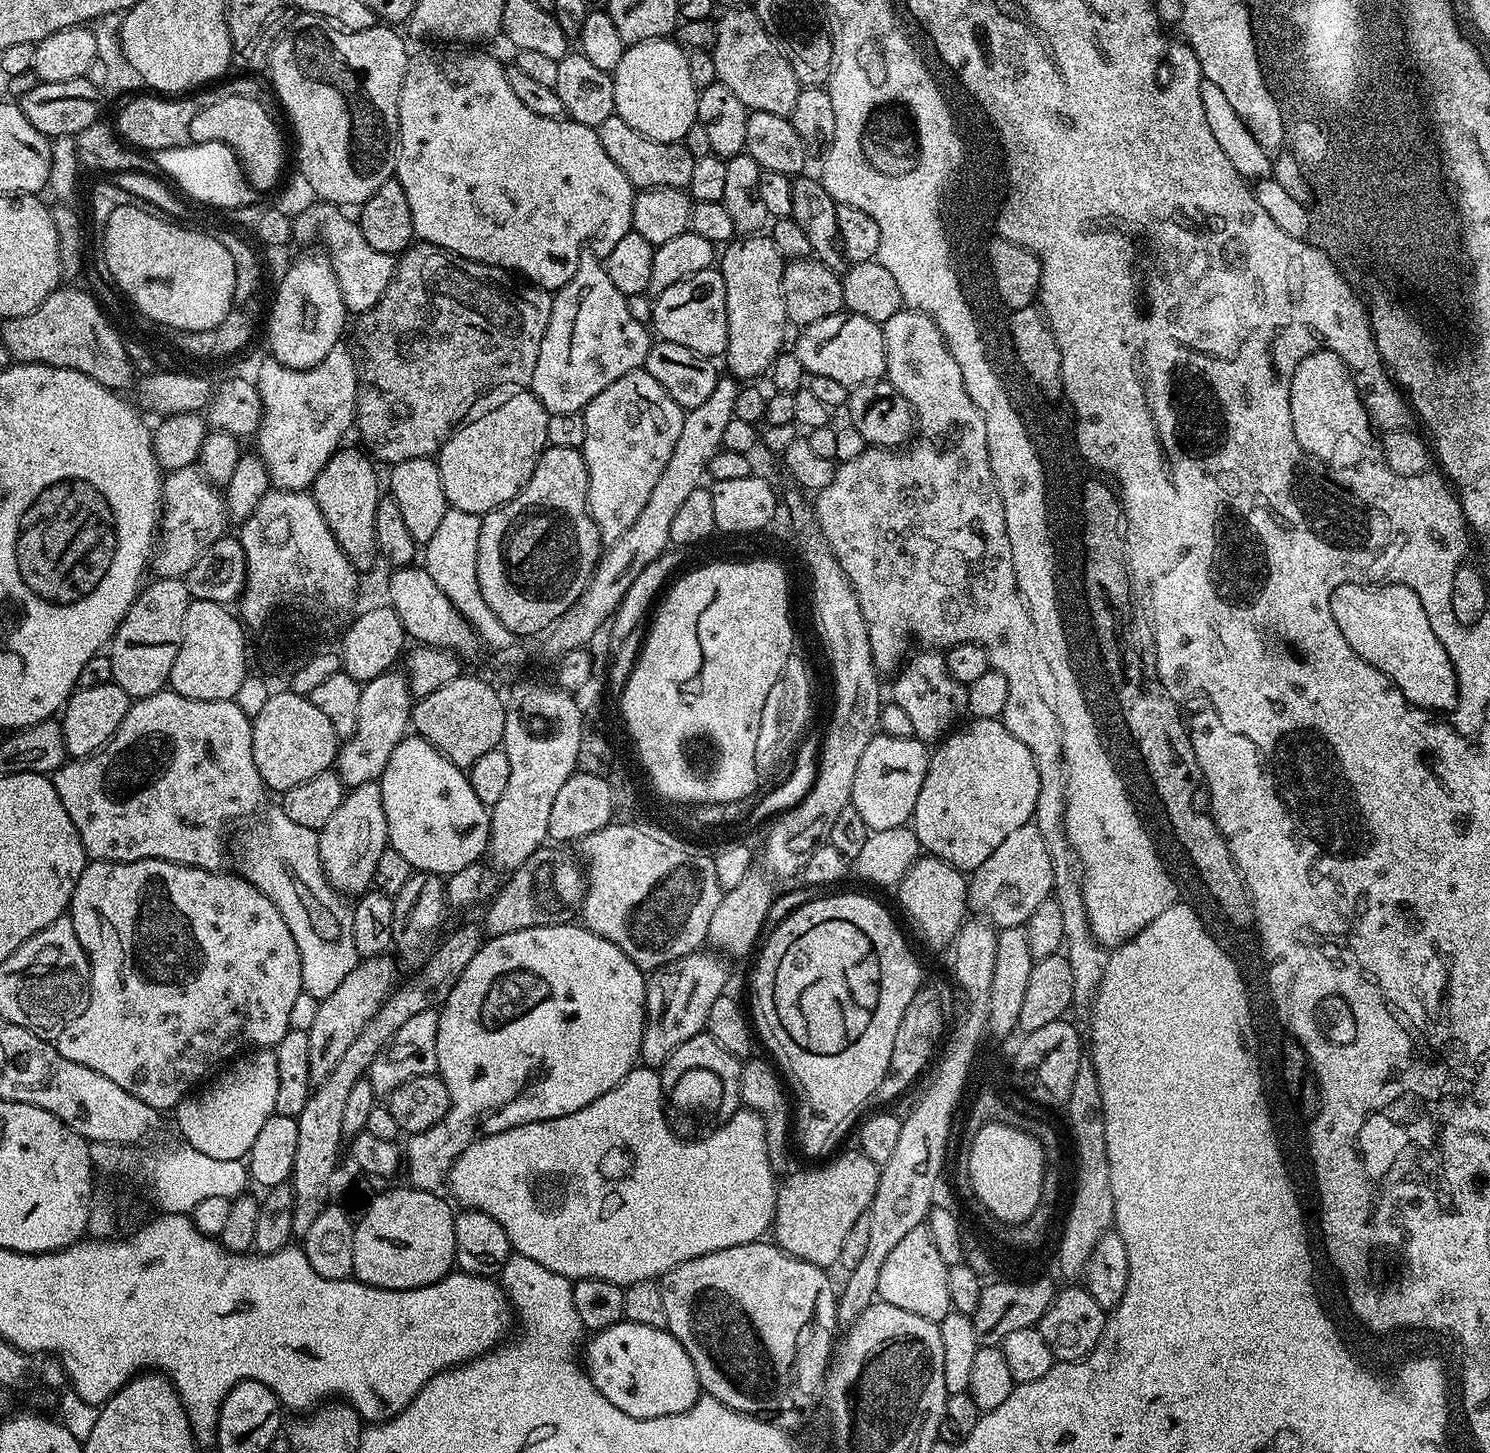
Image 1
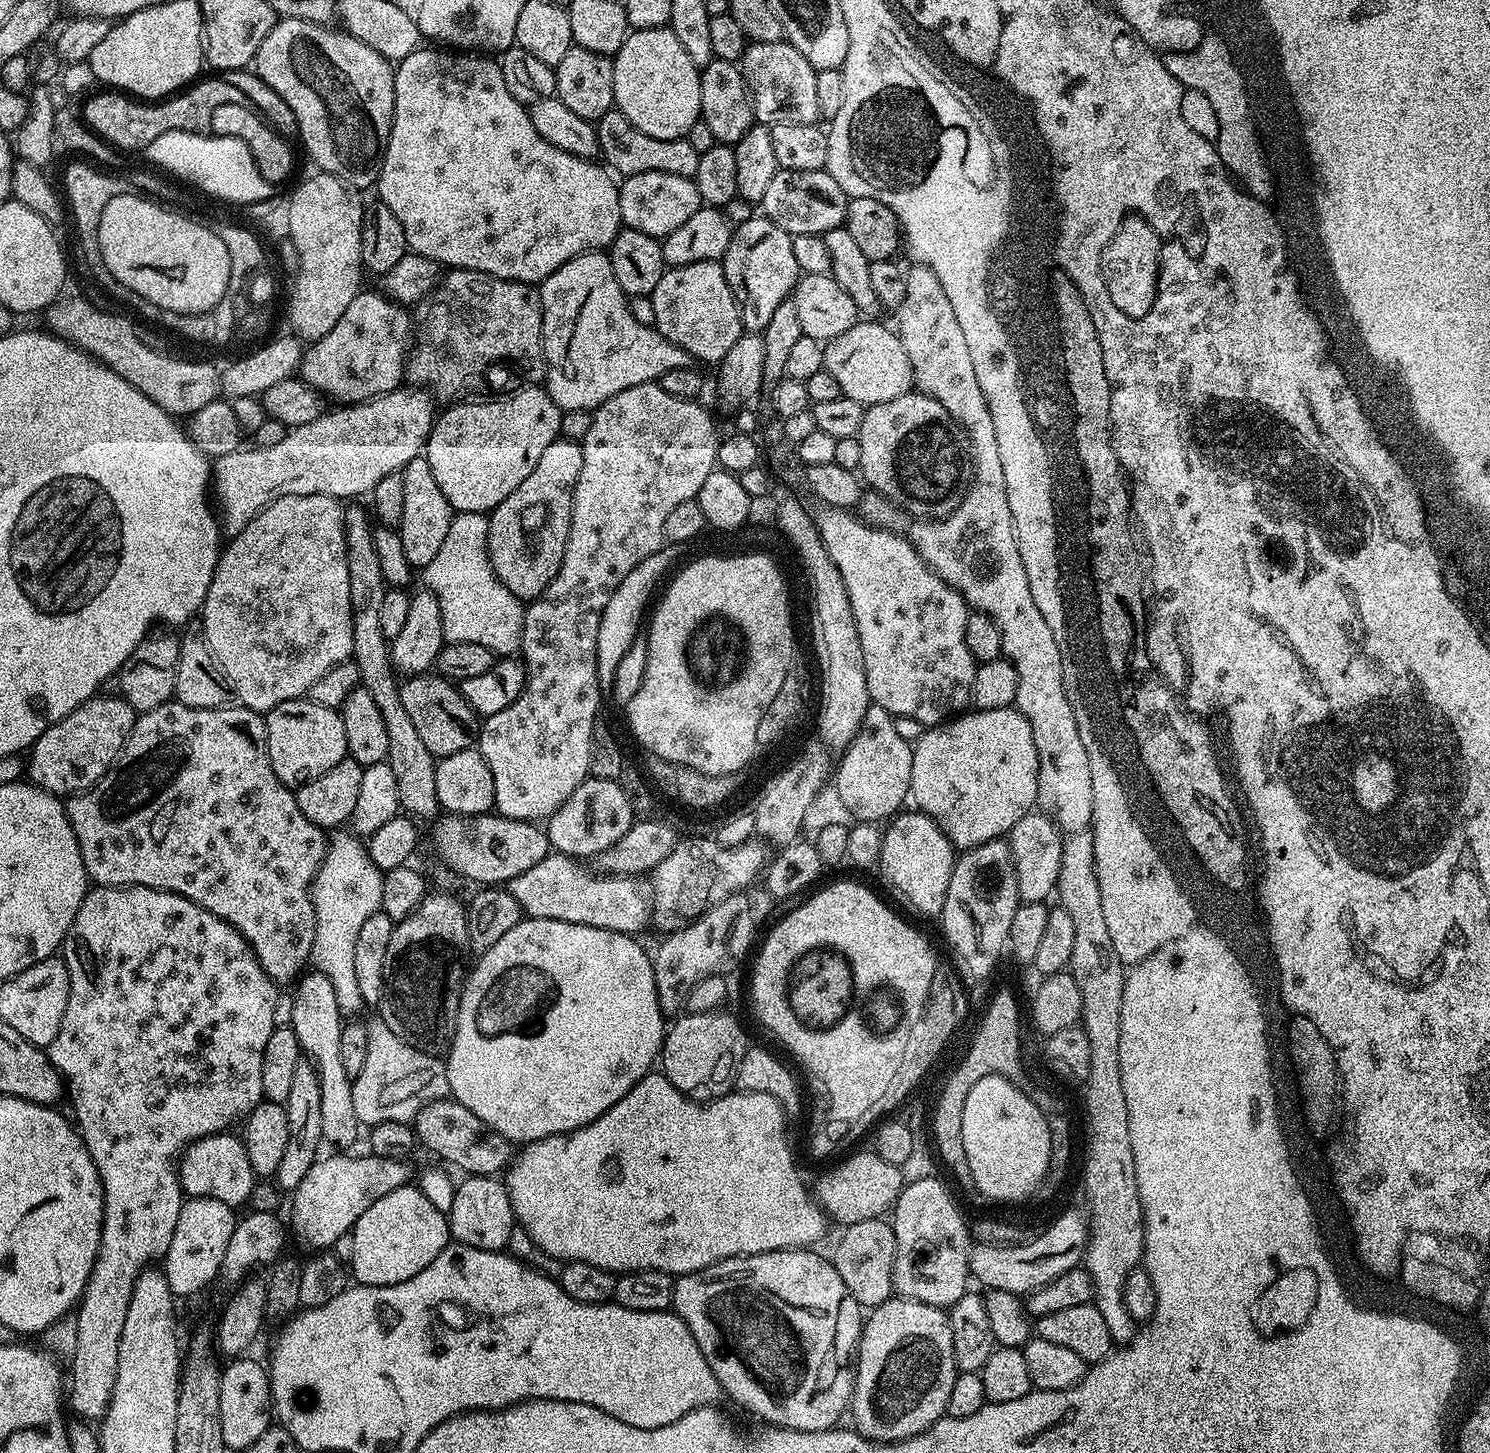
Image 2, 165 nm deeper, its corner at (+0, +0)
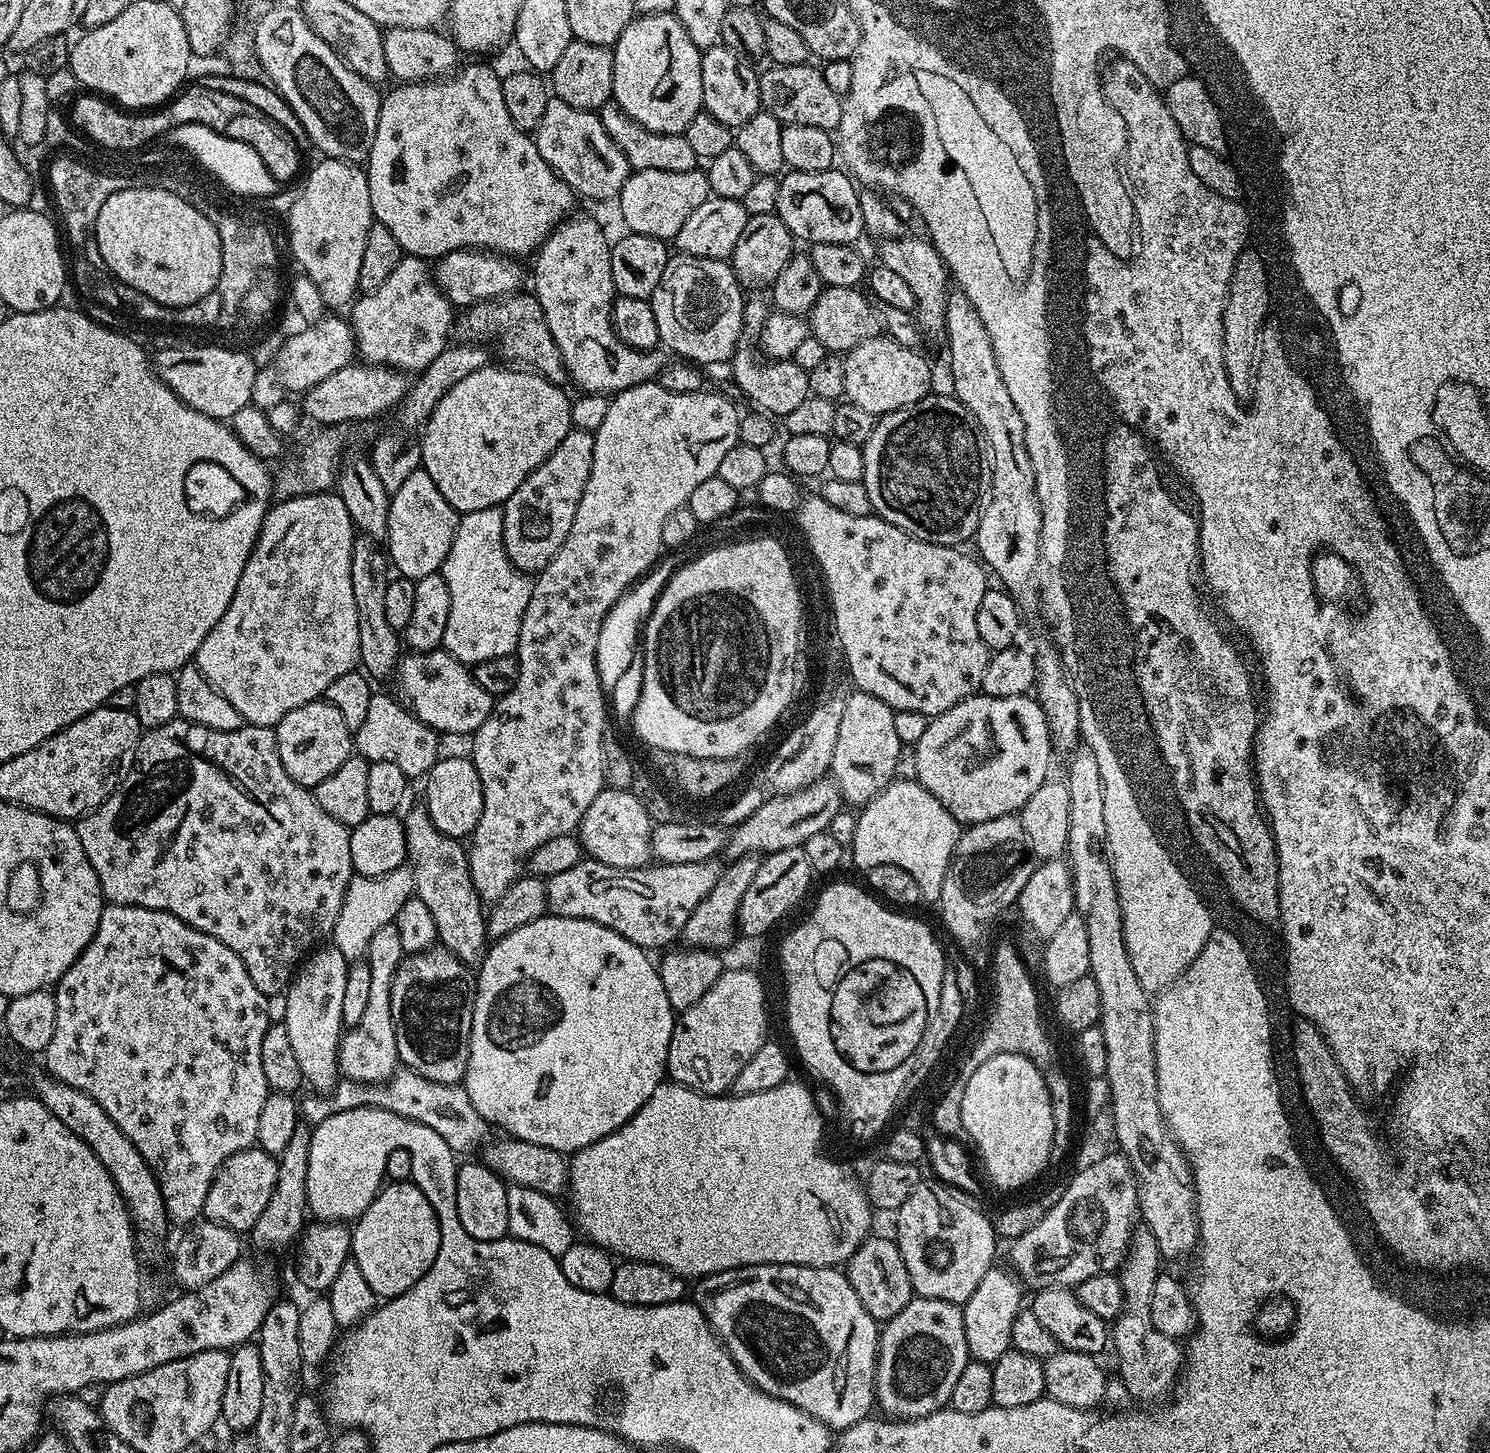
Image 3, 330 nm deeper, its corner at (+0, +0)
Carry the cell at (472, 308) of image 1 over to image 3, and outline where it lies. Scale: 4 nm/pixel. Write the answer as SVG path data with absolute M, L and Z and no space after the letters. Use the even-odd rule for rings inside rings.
M513 294L501 296L499 300L483 300L467 309L464 317L457 319L455 331L461 332L468 342L487 342L497 344L500 352L508 360L517 360L517 365L534 370L536 375L546 377L552 384L561 386L569 383L568 371L562 362L562 354L550 334L550 326L546 326L546 318L542 314L542 306L535 295Z

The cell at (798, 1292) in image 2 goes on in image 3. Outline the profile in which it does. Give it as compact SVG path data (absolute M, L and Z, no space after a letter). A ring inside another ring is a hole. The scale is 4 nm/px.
M759 1264L735 1268L725 1272L712 1272L695 1281L694 1303L702 1310L712 1333L724 1344L724 1349L734 1358L738 1370L754 1386L782 1402L798 1406L814 1419L821 1420L829 1430L843 1430L869 1419L868 1407L873 1407L872 1388L856 1392L834 1392L832 1370L838 1354L844 1348L846 1338L858 1338L848 1334L848 1326L860 1316L862 1302L854 1294L847 1275L839 1267L811 1268L797 1264Z

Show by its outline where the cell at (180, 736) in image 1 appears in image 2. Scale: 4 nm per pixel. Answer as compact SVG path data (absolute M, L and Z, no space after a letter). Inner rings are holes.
M169 702L149 712L139 713L123 750L112 764L112 769L87 792L67 797L66 811L78 838L78 846L82 850L86 874L93 885L105 888L142 886L157 888L163 892L177 892L180 896L185 896L187 900L210 910L210 914L222 918L238 929L242 938L248 940L264 973L276 981L277 985L284 986L287 985L284 984L287 980L295 981L305 971L312 958L316 929L316 915L312 905L312 879L316 877L320 863L324 861L326 832L325 829L314 826L314 822L310 822L310 818L306 818L306 814L298 810L295 791L287 788L278 778L278 774L274 774L266 742L265 717L243 706L232 707L191 708L179 702Z

